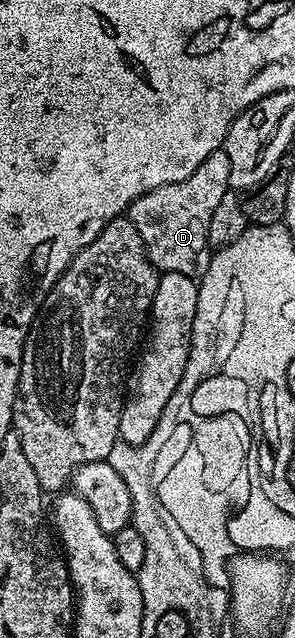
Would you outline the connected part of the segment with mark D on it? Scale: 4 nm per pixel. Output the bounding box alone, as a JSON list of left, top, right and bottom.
[127,149,231,277]

